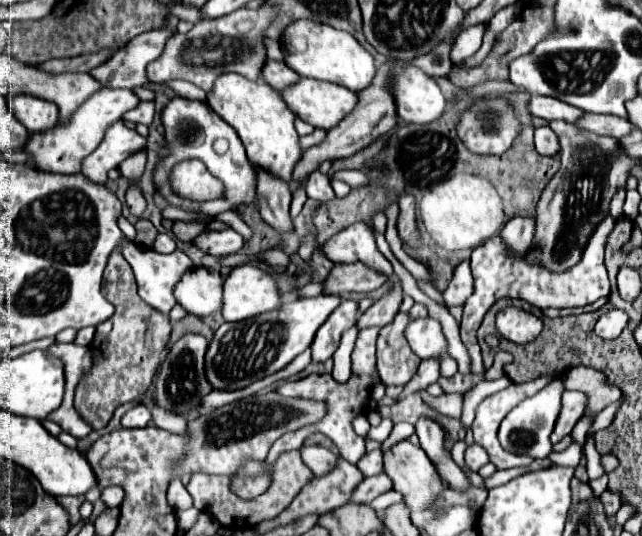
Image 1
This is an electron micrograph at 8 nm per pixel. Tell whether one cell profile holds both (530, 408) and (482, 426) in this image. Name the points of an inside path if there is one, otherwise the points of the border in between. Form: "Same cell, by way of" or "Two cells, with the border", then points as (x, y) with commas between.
Two cells, with the border (520, 455), (509, 453), (503, 449), (498, 438), (500, 424), (519, 403), (522, 403), (529, 397), (533, 397), (535, 393), (546, 387), (552, 378)

